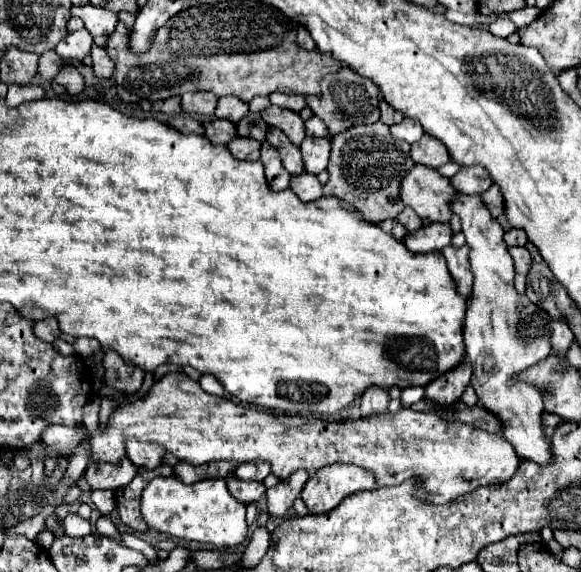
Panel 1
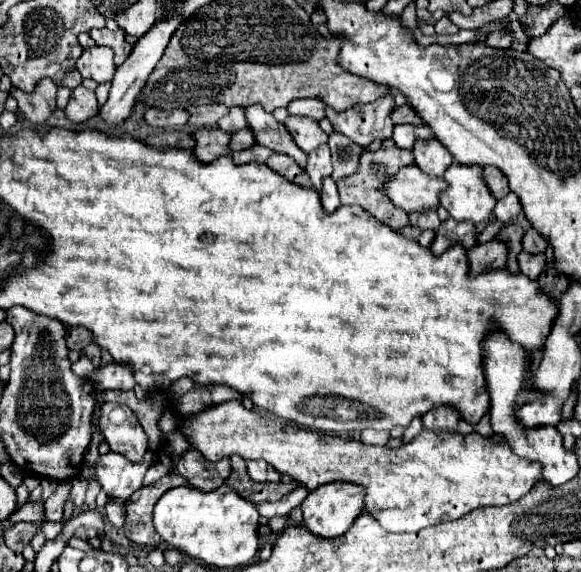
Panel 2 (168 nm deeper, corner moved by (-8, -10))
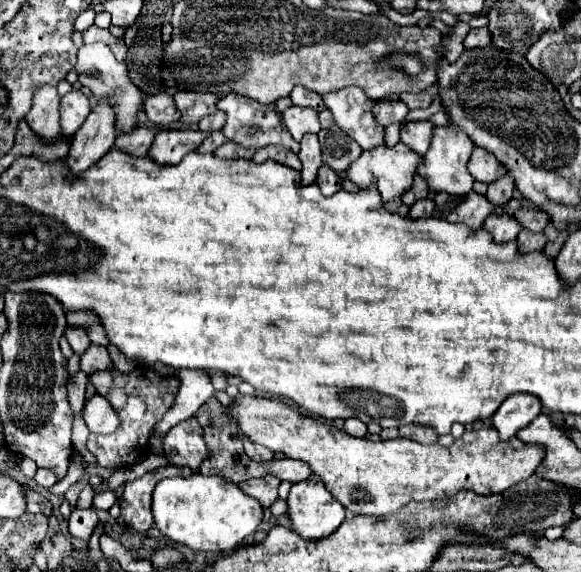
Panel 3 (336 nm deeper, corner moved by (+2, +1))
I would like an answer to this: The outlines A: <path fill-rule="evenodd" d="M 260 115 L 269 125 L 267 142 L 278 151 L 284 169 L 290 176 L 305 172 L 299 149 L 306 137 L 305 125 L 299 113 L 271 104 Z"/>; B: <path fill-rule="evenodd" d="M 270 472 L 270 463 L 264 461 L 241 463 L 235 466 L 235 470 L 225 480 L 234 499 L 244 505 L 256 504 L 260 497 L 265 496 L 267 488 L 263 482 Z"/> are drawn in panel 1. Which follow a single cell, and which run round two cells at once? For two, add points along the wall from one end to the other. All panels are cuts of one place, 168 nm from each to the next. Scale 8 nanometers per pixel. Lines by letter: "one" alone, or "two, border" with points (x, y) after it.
A: two, border (269, 128), (271, 126), (276, 127), (298, 147)
B: two, border (233, 472), (238, 479), (262, 482)

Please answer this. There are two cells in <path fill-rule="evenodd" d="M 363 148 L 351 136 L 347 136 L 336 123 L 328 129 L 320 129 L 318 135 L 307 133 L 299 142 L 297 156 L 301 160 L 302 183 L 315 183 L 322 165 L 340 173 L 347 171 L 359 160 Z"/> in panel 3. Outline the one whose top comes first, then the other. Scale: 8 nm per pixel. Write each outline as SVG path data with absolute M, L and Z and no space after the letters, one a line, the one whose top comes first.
M336 123L318 132L324 165L332 171L347 171L355 160L359 160L363 148L351 136L347 136Z
M315 133L305 134L299 142L297 156L301 160L302 183L305 185L315 183L318 169L324 165L318 135Z

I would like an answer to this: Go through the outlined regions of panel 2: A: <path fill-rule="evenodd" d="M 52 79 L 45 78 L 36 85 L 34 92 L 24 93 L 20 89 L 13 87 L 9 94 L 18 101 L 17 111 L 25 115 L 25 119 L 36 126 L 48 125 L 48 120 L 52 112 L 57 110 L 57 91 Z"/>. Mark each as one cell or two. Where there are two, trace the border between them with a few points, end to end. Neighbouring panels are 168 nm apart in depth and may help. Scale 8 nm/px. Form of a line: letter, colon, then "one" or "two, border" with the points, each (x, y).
A: one

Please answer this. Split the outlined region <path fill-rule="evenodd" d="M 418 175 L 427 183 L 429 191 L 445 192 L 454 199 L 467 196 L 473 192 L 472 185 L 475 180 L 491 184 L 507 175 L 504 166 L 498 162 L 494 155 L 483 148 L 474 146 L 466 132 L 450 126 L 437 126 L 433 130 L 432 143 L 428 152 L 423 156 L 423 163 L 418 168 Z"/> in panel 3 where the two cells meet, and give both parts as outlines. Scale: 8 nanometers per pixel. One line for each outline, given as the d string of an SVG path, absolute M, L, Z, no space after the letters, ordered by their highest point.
M437 126L433 130L432 143L423 156L423 163L418 168L418 175L427 183L429 191L445 192L454 199L467 196L473 192L474 177L468 170L468 162L472 157L474 143L466 132L450 126Z
M474 147L472 157L468 162L468 170L478 182L491 184L507 175L504 166L498 162L494 155L483 148Z

